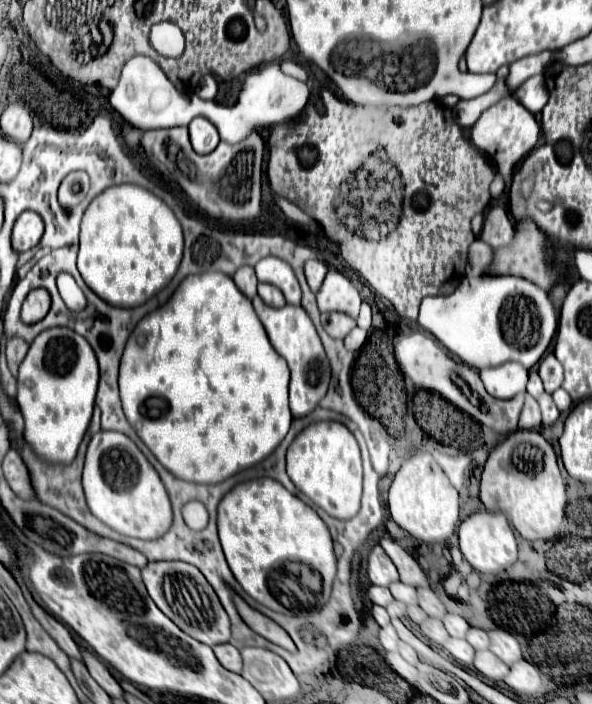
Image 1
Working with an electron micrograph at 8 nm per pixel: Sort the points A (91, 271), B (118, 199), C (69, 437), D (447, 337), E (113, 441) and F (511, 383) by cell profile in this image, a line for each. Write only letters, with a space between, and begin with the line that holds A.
A B
C
D
E
F

